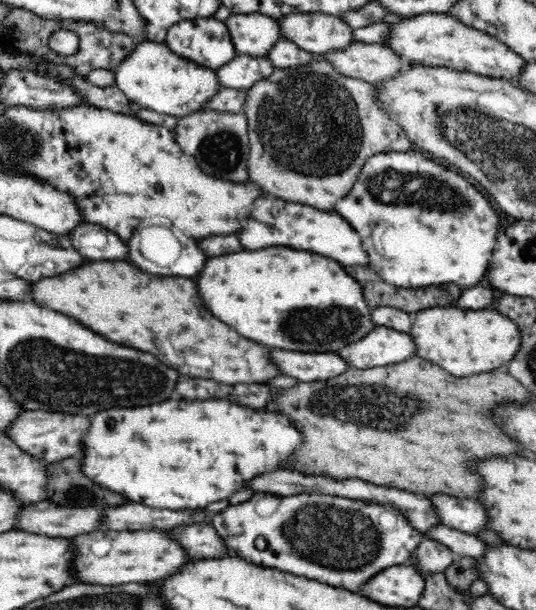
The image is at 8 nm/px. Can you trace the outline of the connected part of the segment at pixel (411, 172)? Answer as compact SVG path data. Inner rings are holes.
M411 149L407 153L379 153L371 157L359 175L351 195L339 201L337 211L355 227L361 235L367 253L371 255L371 265L379 271L389 283L407 289L423 289L429 285L453 283L461 289L481 283L489 273L489 263L495 251L497 237L501 233L501 219L493 205L473 187L463 175L455 173L457 169L447 169L439 165L441 161L431 155ZM427 259L435 259L433 275L427 275Z

